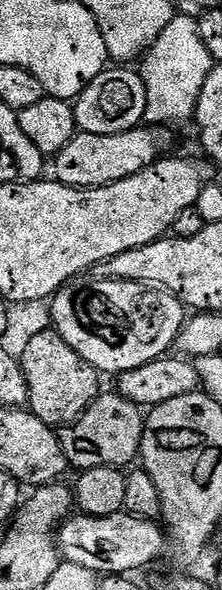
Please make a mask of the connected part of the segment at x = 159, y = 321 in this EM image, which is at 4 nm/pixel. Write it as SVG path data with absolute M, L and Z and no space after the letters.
M78 281L76 284L70 284L65 289L57 291L51 299L52 329L56 330L59 336L63 336L63 340L67 340L67 344L71 344L71 348L75 348L79 356L83 356L83 360L91 363L98 372L119 376L151 360L164 358L174 349L176 340L181 334L181 328L187 321L186 307L181 305L174 294L144 286L141 282L92 281Z

